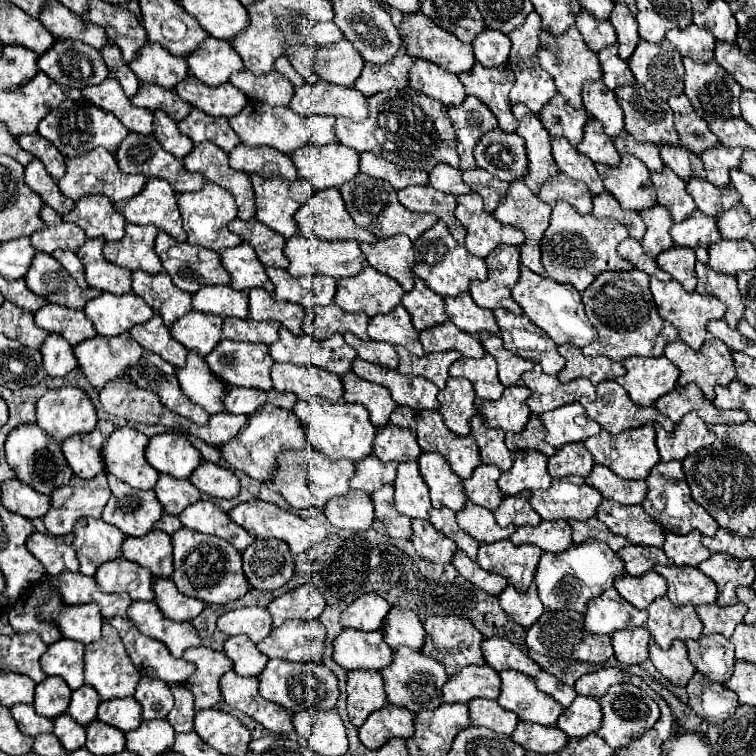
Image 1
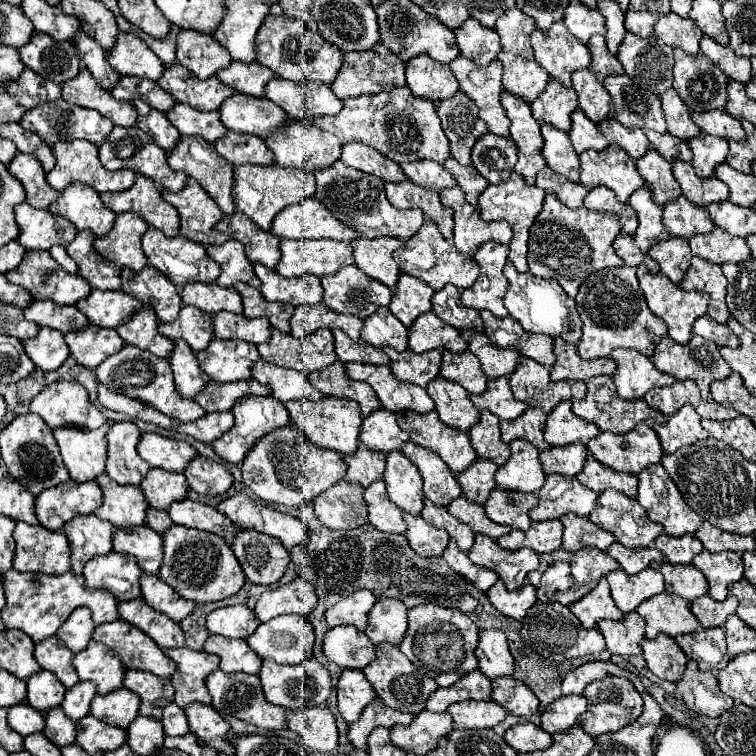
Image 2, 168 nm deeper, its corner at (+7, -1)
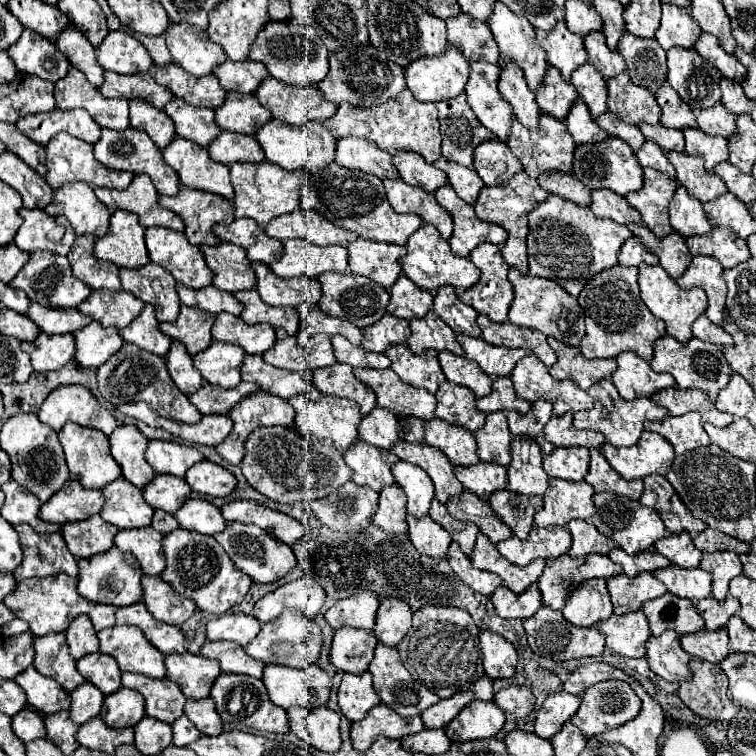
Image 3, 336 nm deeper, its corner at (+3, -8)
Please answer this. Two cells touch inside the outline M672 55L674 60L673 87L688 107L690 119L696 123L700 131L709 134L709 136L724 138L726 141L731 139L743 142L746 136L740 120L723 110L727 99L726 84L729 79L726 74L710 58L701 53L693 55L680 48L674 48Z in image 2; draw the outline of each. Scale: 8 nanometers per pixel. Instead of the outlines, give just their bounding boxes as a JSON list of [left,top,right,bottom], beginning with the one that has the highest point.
[[673,48,728,111],[690,110,746,142]]

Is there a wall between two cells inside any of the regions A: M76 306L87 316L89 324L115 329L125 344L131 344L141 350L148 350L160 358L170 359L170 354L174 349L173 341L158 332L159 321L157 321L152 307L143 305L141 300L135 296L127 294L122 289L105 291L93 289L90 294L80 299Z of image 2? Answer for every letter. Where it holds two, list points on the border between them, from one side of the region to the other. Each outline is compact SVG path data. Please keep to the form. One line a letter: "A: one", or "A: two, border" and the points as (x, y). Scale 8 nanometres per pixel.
A: two, border (143, 306), (128, 319), (114, 328)

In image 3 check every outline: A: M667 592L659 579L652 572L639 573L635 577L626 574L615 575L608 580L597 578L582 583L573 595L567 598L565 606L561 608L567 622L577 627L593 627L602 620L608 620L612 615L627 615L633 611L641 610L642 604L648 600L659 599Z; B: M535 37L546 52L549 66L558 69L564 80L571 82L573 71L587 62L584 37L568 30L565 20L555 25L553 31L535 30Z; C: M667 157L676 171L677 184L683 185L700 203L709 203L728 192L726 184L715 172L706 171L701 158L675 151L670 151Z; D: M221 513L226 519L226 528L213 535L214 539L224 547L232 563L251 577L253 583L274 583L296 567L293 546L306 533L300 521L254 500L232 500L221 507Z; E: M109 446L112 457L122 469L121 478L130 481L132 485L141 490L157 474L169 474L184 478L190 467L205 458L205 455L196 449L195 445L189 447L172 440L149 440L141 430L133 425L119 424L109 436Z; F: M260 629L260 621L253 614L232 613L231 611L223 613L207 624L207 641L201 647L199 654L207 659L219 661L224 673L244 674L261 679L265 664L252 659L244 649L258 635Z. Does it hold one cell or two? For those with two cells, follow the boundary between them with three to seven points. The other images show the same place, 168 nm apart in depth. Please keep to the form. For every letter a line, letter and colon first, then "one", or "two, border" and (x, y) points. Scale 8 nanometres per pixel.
A: two, border (606, 580), (605, 584), (613, 614)
B: one
C: one
D: two, border (227, 522), (236, 521), (256, 524), (292, 548)
E: two, border (149, 440), (144, 451), (144, 458), (156, 474)
F: two, border (207, 640), (231, 640), (238, 642), (243, 647)

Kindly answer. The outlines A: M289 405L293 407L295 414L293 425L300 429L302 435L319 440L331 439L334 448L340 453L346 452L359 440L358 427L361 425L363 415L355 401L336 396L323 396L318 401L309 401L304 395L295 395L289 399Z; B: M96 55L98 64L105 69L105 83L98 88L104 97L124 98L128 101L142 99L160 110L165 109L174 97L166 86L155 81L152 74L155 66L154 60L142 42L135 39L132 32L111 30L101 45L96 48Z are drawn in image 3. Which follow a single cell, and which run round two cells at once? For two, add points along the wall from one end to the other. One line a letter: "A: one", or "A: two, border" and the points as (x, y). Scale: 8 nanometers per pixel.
A: one
B: two, border (105, 71), (112, 70), (120, 74), (151, 72)

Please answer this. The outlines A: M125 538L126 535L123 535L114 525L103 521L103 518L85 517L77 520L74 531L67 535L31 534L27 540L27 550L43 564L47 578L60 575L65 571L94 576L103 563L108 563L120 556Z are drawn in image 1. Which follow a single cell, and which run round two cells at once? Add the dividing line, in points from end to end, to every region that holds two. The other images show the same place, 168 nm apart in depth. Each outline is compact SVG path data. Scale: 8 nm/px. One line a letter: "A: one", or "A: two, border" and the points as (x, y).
A: two, border (73, 532), (72, 546), (78, 562), (78, 571)

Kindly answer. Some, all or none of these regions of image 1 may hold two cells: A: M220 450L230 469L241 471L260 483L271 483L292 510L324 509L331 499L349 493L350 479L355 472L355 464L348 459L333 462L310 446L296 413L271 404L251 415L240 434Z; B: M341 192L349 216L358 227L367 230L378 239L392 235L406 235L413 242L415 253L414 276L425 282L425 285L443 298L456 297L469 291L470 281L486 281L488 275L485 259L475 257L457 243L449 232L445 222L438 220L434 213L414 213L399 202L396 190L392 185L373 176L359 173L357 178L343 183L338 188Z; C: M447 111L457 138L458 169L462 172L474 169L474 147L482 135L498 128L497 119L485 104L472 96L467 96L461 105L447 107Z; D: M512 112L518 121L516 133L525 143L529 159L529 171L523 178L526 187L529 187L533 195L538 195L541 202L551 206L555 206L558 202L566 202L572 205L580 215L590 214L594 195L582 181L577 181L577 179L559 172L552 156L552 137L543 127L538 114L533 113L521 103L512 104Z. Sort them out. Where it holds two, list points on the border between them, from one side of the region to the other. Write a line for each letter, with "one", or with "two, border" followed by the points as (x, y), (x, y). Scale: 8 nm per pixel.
A: two, border (308, 442), (299, 450), (286, 450), (276, 459), (277, 467), (271, 482)
B: two, border (437, 219), (425, 232), (413, 242)
C: one
D: two, border (560, 172), (551, 176), (540, 187), (538, 194)

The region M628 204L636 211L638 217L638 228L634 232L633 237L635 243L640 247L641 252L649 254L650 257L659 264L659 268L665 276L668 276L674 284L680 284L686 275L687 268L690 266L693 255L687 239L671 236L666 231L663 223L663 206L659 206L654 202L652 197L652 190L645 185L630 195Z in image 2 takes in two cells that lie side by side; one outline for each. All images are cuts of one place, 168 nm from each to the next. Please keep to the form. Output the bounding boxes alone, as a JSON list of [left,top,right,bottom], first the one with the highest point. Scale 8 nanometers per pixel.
[[627,186,671,254],[650,236,693,284]]

